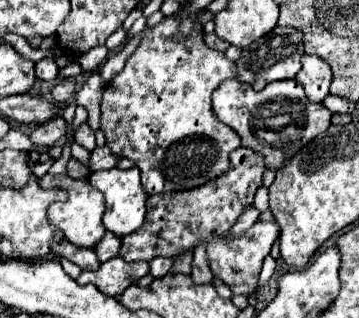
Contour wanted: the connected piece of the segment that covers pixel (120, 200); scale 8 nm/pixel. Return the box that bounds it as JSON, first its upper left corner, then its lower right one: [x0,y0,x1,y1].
[88,167,148,237]

